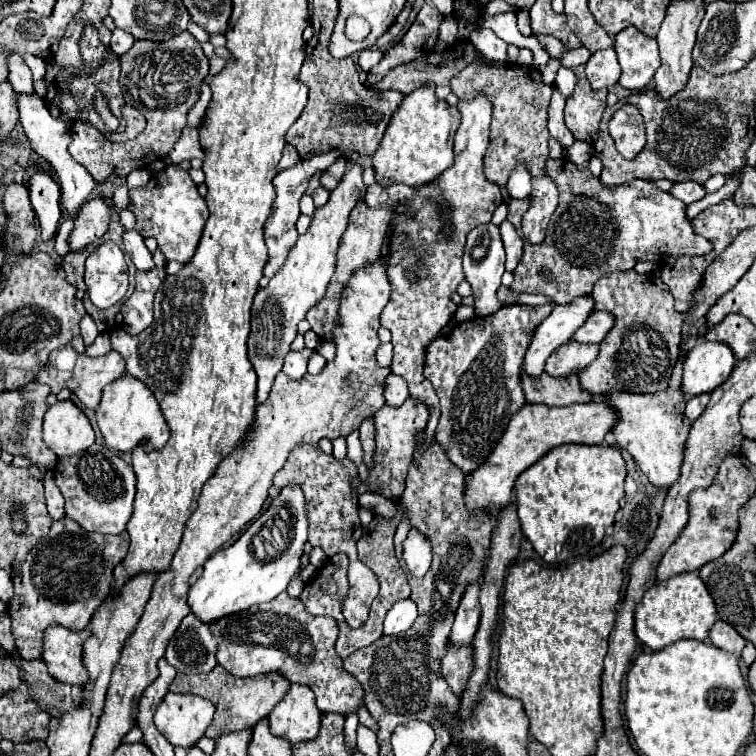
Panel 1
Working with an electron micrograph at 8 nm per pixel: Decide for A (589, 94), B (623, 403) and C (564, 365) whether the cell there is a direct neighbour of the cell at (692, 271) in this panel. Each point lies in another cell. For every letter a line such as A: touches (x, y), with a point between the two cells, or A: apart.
A: apart
B: apart
C: apart

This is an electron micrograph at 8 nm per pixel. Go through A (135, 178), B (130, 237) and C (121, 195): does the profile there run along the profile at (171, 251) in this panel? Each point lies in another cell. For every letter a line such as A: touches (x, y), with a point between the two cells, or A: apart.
A: touches (144, 186)
B: touches (139, 233)
C: touches (129, 198)

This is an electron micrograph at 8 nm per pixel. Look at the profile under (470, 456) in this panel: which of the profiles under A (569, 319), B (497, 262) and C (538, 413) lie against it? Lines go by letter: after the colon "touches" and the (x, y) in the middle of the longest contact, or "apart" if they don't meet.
A: touches (531, 336)
B: touches (491, 313)
C: touches (497, 443)

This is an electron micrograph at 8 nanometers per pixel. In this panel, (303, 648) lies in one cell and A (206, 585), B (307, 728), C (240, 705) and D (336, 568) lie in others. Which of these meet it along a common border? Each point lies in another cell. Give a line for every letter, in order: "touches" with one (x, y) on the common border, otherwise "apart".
A: touches (236, 612)
B: touches (312, 691)
C: touches (255, 675)
D: touches (316, 614)

